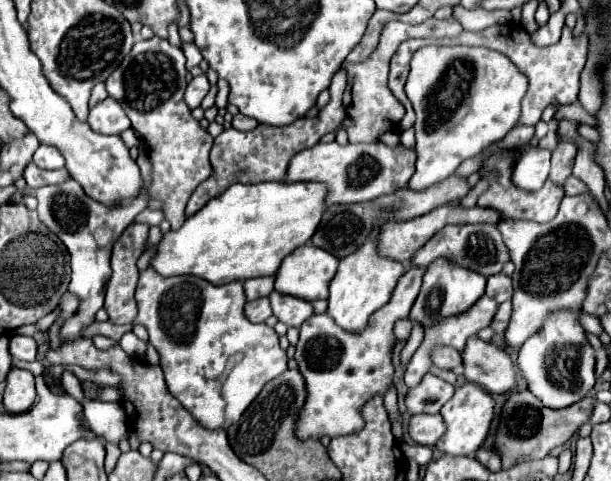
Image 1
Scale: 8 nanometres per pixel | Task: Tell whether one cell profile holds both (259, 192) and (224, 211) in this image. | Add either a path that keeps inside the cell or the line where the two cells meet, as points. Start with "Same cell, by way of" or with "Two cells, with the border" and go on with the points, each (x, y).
Same cell, by way of (241, 203)

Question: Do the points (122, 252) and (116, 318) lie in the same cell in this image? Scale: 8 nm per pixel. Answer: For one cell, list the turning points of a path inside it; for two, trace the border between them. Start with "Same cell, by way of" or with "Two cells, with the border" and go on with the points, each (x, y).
Same cell, by way of (118, 266), (112, 304)

